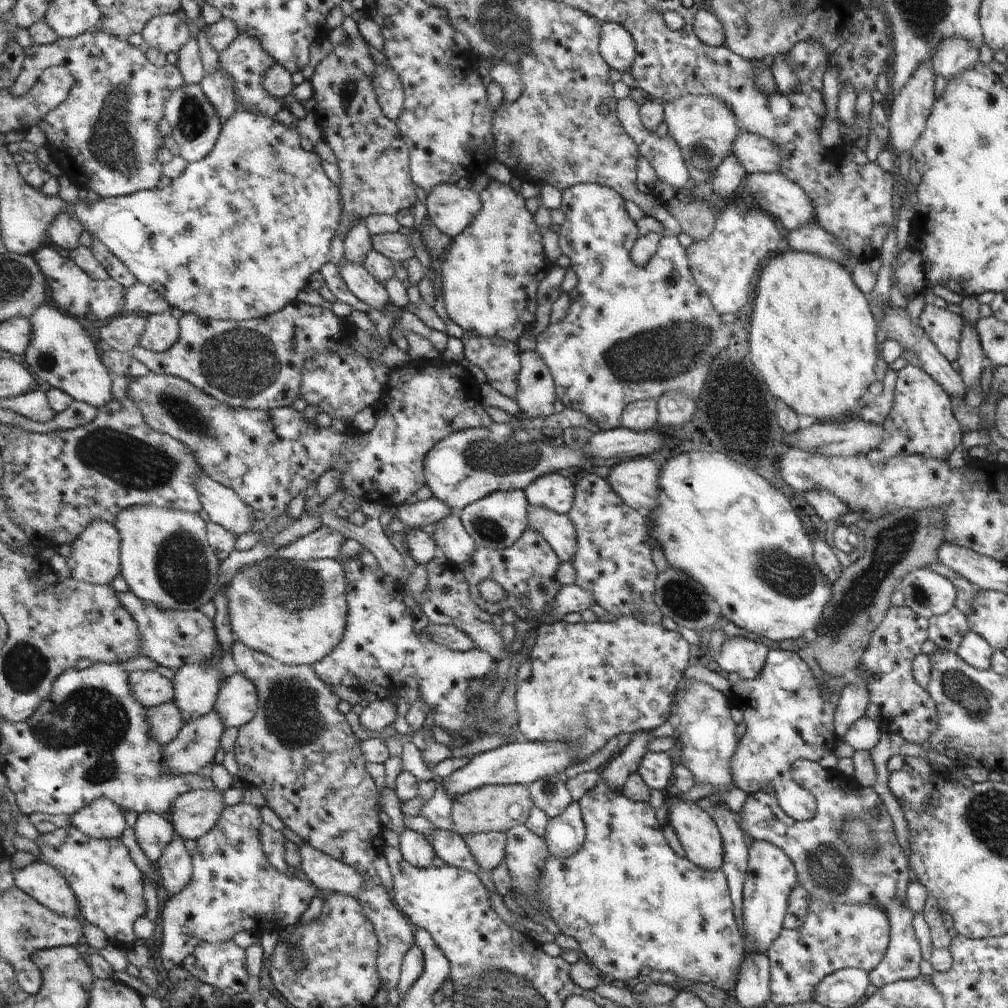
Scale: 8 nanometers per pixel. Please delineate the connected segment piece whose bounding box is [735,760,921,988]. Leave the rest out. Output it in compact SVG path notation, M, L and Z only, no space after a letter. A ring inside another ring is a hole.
M795 760L791 766L791 780L815 798L817 810L813 818L807 822L789 818L779 808L775 796L767 796L759 790L755 794L747 794L741 810L735 814L741 832L751 836L755 842L767 842L783 850L797 870L799 886L803 886L811 894L811 898L823 900L825 904L875 904L883 908L883 912L887 912L893 942L887 946L885 958L879 962L879 966L869 972L869 984L883 988L887 984L919 978L921 950L919 940L915 938L911 912L905 908L909 862L895 842L893 824L881 800L871 788L859 786L853 778L847 778L837 770L825 770L811 760ZM845 816L867 822L877 842L875 856L855 856L847 842L839 838L839 826L845 822Z

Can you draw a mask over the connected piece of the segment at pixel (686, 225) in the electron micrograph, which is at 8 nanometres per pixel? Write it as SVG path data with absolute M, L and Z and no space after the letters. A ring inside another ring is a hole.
M671 198L665 202L665 210L677 220L681 230L693 238L693 242L705 240L715 224L715 212L711 210L711 204L693 200L689 204L683 204L677 198Z

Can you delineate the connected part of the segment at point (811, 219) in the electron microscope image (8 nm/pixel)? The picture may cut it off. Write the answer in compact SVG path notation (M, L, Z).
M779 172L777 174L747 174L743 178L741 194L751 194L753 200L759 204L759 208L771 214L771 218L777 218L785 230L793 232L793 230L799 230L801 226L817 222L815 206L811 204L811 198L795 182L791 182Z

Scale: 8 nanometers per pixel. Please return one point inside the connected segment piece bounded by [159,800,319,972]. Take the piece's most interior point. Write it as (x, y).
(236, 887)

